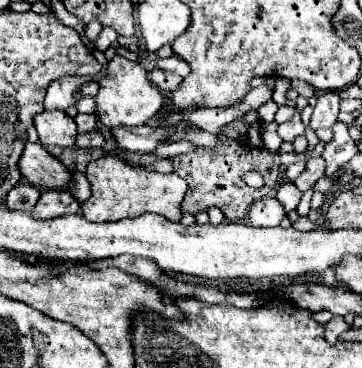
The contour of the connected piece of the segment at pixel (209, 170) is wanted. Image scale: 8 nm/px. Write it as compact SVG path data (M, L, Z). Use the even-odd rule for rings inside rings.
M247 112L245 116L229 122L227 126L223 126L223 130L219 132L219 142L213 148L197 148L189 154L179 154L173 156L173 172L179 174L181 178L187 180L189 184L189 192L183 198L181 210L187 214L197 214L197 212L207 212L211 206L217 206L223 216L231 222L245 218L245 214L249 212L249 206L267 196L277 184L279 184L279 166L275 164L271 152L265 148L263 138L261 138L261 120L257 116L257 112ZM239 156L245 156L245 168ZM245 170L257 170L263 174L263 178L267 180L265 188L253 190L243 182L243 172Z

